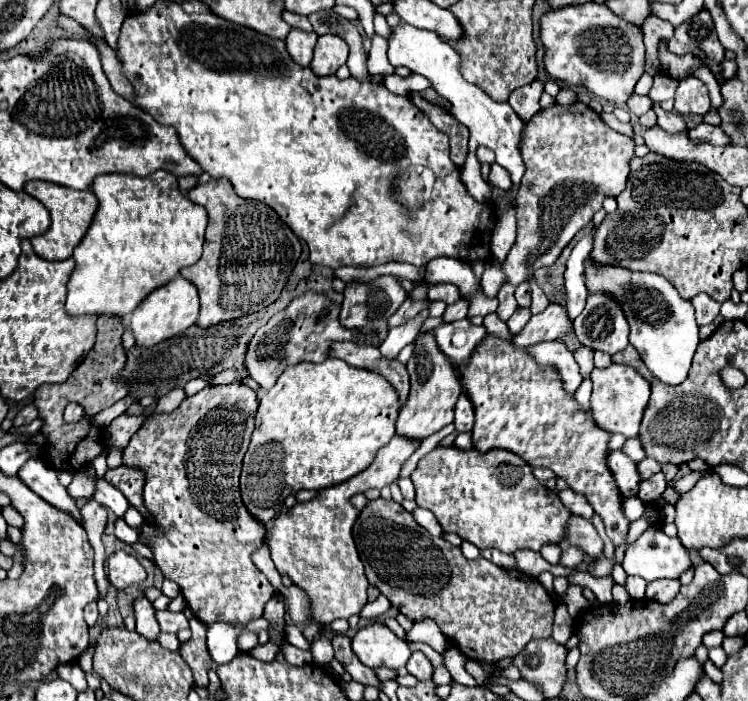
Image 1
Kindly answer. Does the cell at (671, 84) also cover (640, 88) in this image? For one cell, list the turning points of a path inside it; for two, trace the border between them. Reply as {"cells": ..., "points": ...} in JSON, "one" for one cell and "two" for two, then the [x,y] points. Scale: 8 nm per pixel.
{"cells":"two","points":[[648,96],[653,86],[654,76]]}

